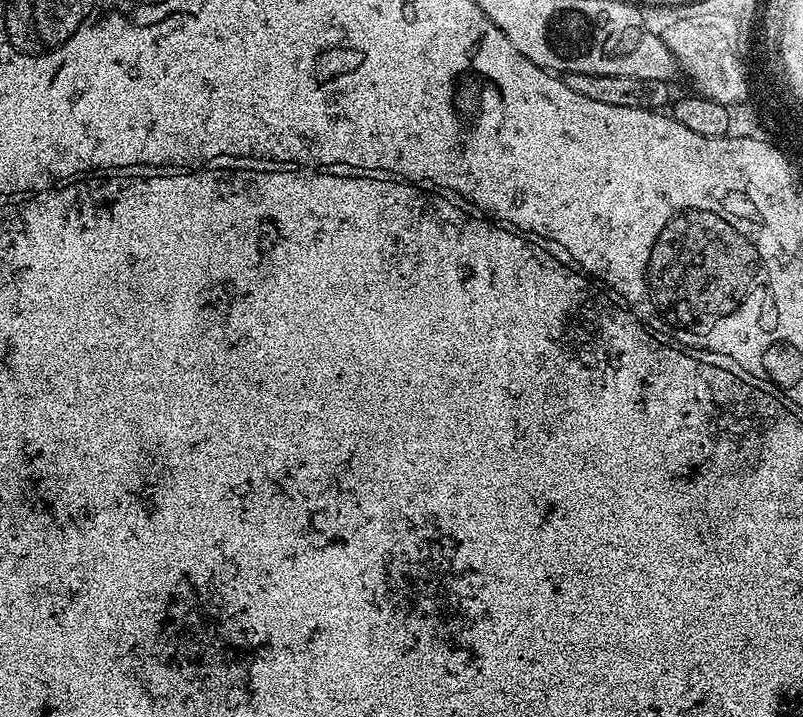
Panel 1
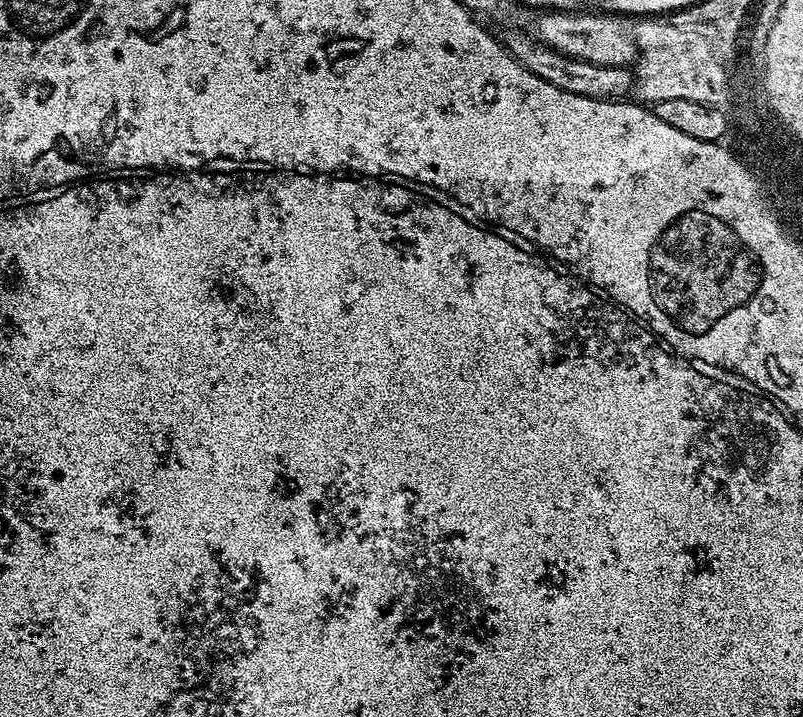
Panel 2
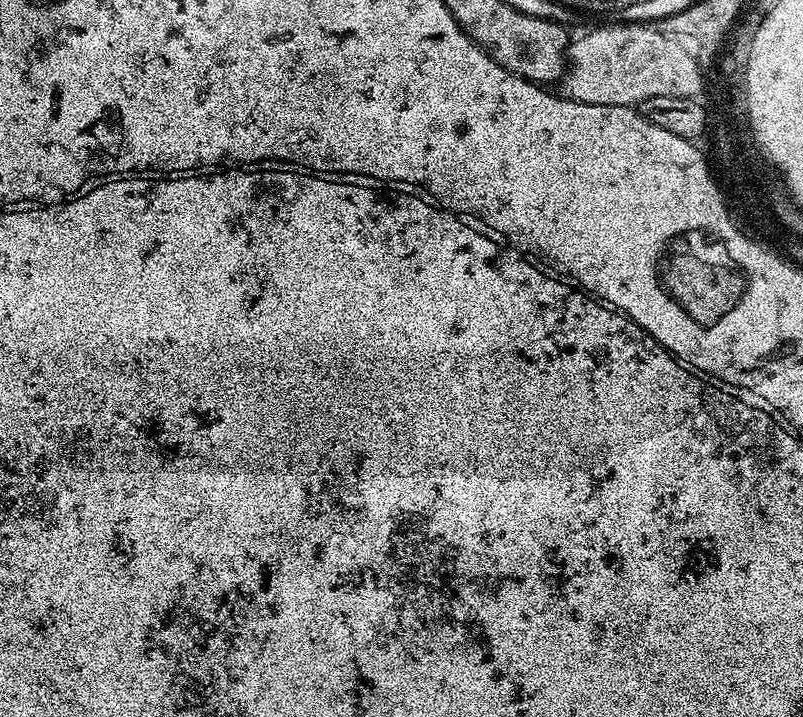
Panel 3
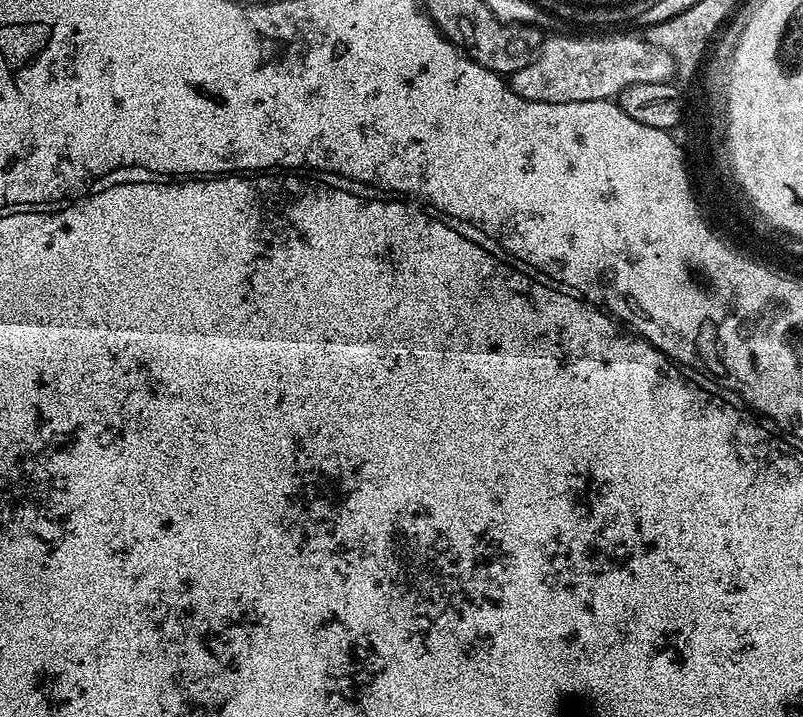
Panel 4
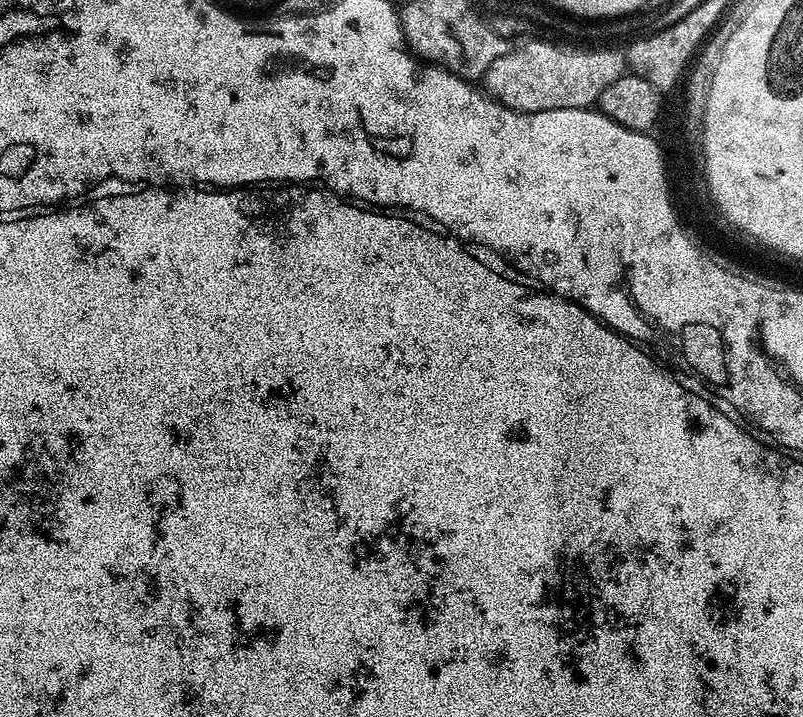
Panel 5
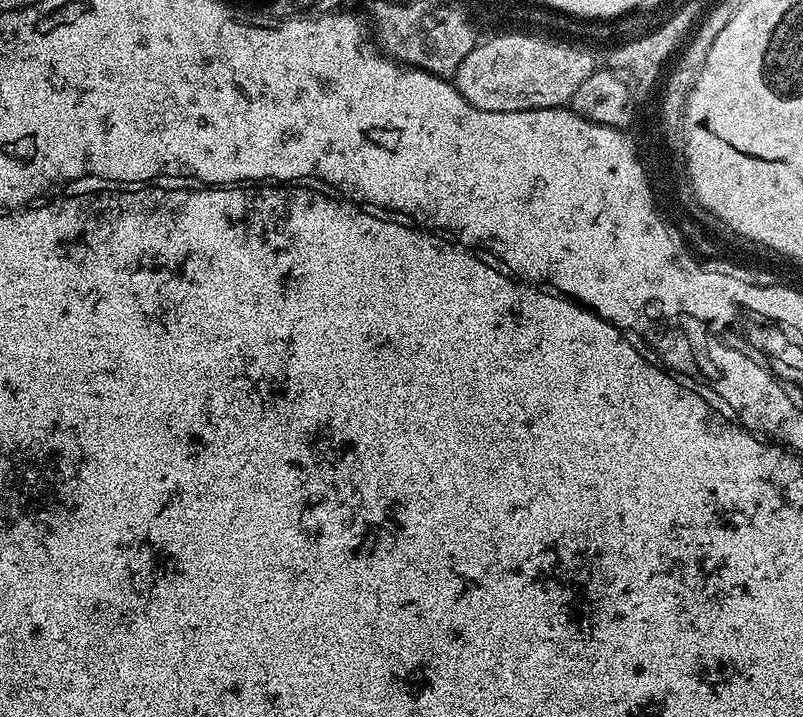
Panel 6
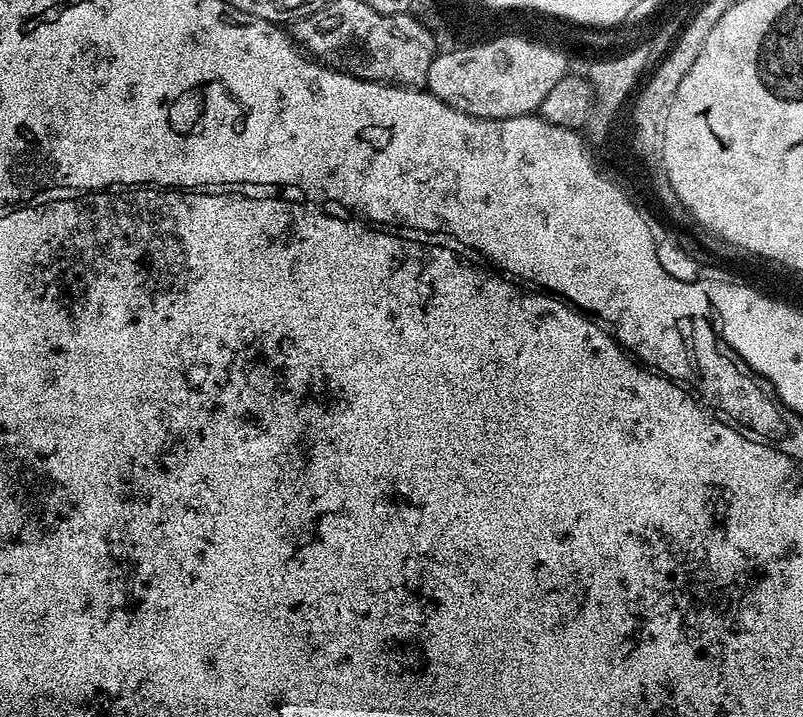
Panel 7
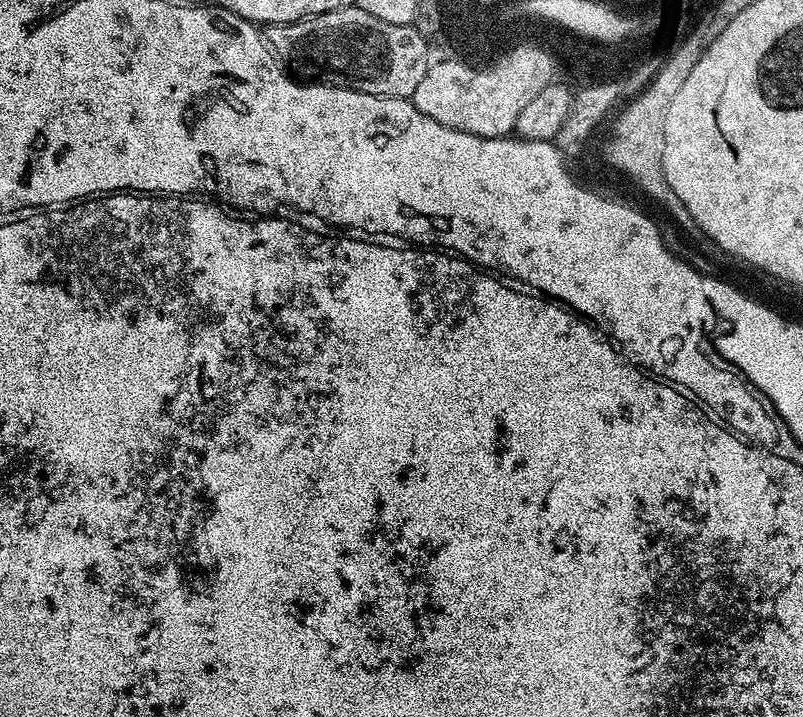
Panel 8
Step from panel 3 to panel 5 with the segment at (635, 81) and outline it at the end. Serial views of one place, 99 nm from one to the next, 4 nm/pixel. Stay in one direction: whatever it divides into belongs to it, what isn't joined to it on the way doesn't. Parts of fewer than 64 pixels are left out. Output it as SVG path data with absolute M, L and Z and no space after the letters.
M528 38L517 46L509 47L503 55L496 58L488 69L482 73L483 87L501 104L519 112L537 112L547 108L587 108L595 105L600 92L614 80L616 70L606 68L606 60L602 62L602 54L594 54L594 46L584 48L567 48L564 44L552 44L548 38Z

